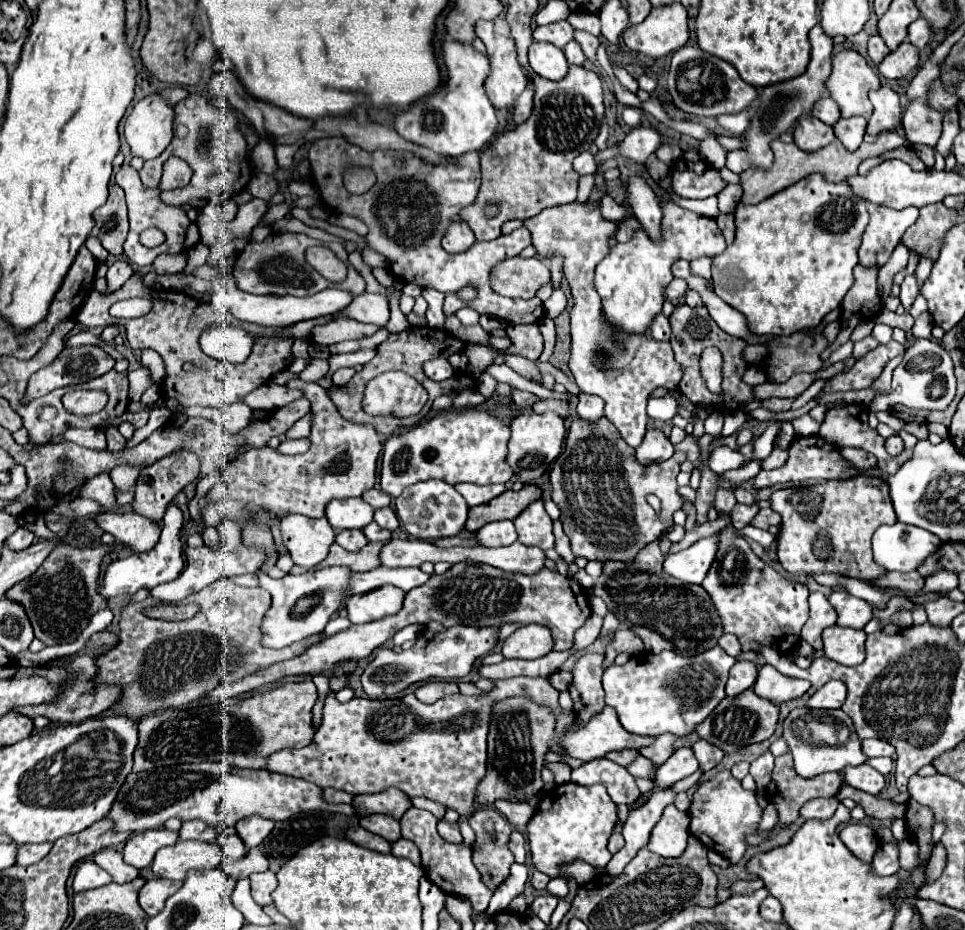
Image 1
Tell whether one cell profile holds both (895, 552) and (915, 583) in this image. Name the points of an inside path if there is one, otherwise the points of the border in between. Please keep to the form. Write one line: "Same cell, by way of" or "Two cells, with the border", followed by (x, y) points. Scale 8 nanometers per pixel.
Two cells, with the border (884, 573), (909, 573), (918, 571)

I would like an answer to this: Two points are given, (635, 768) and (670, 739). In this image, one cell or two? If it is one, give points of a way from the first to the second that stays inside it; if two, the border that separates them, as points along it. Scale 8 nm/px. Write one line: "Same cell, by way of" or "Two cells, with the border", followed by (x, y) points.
Two cells, with the border (640, 755), (646, 756), (647, 758), (649, 758), (649, 760), (652, 760), (658, 767)

